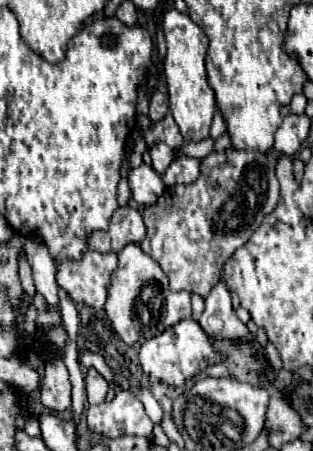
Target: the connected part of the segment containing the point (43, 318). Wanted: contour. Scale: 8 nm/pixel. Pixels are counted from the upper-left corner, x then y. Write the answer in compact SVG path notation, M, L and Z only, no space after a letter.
M35 295L35 307L37 307L37 327L59 321L59 315L53 311L47 311L47 305L39 295Z

